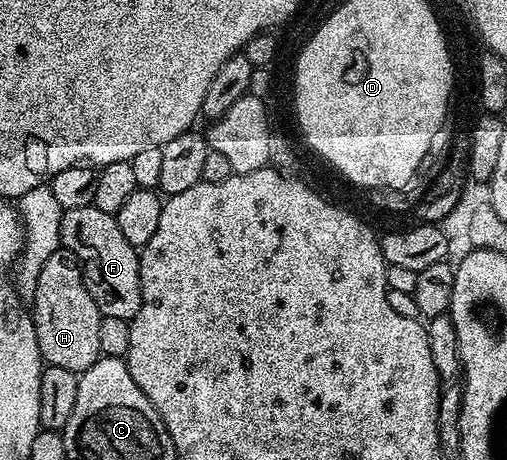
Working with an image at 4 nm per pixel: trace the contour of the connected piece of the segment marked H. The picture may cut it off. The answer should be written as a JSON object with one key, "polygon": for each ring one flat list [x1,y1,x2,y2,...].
{"polygon":[[60,249,44,261,44,269,40,269,40,277,36,285,36,293,32,300,34,306,34,319,32,325,36,329,38,351,42,354,43,364,60,369,68,369,75,373,87,371,100,357,100,325,103,316,98,313,98,306,86,288,82,279,82,269,78,258,71,251]]}

